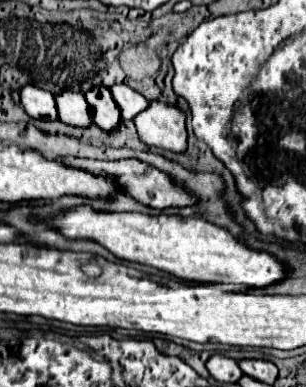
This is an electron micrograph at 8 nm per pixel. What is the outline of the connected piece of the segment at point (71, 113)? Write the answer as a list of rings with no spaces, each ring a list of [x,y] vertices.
[[[70,91],[58,93],[56,107],[58,107],[58,117],[64,123],[78,125],[78,127],[88,127],[92,123],[90,109],[88,109],[82,93],[70,93]]]

